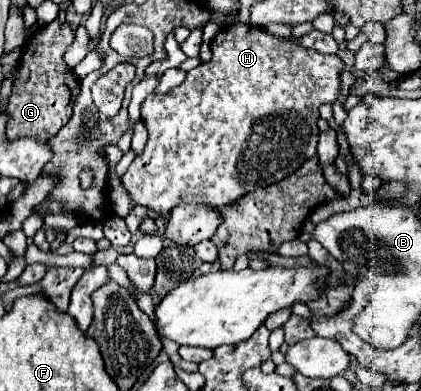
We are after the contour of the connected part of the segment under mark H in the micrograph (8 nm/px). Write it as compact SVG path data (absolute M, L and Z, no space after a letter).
M230 25L220 29L220 33L212 39L212 59L192 71L188 71L188 77L182 85L170 89L164 95L152 93L150 97L144 99L142 103L142 121L146 123L148 129L148 143L146 149L134 159L134 163L128 167L128 171L122 177L124 187L128 189L132 201L136 205L146 205L148 209L162 213L162 211L172 211L180 203L206 203L206 205L230 205L238 197L248 195L250 191L266 185L274 185L288 175L292 175L304 161L316 155L316 145L318 145L318 135L320 129L316 121L320 119L318 107L324 103L334 103L340 93L340 75L344 71L344 61L338 55L324 55L314 49L306 49L298 43L298 39L282 39L278 35L272 35L260 27L250 27L250 25Z

